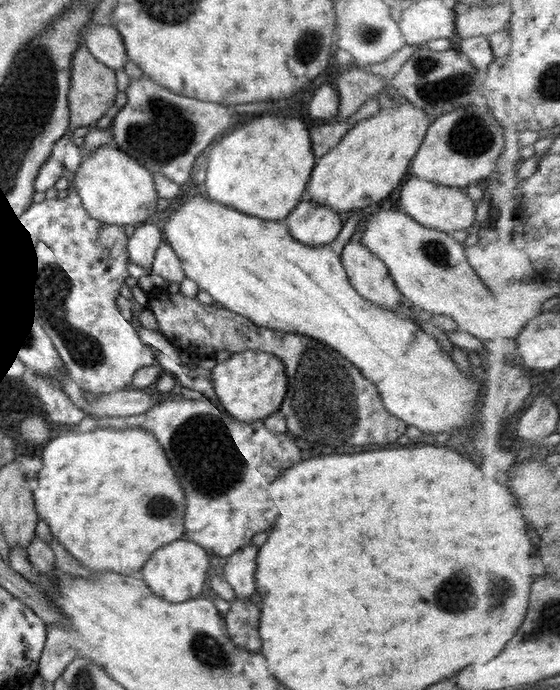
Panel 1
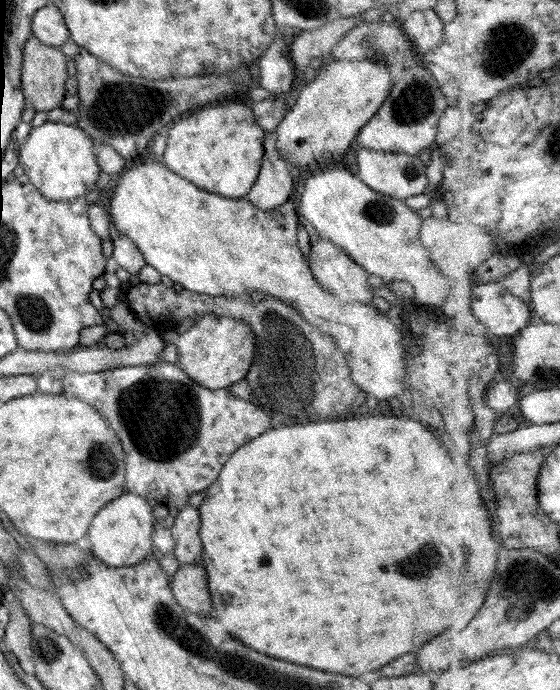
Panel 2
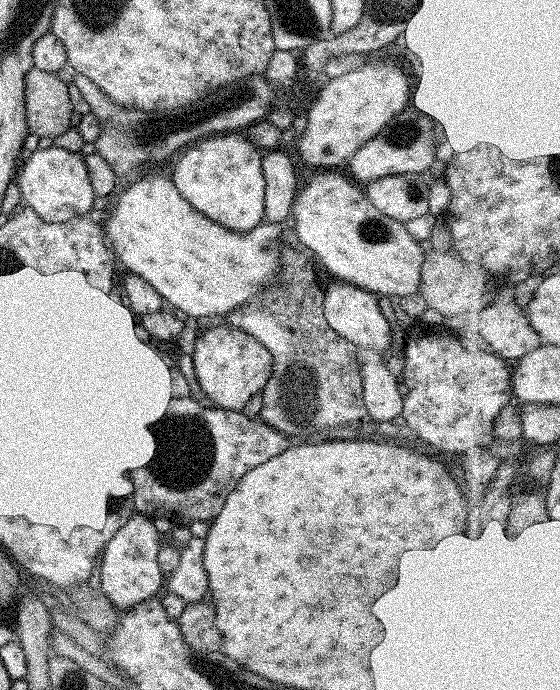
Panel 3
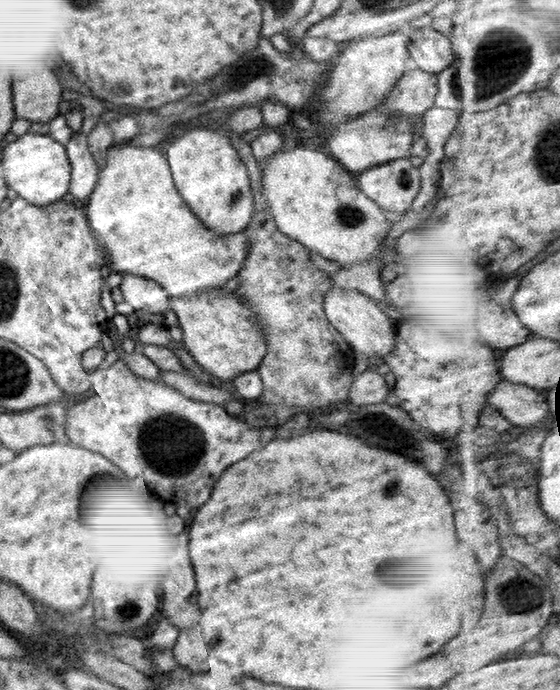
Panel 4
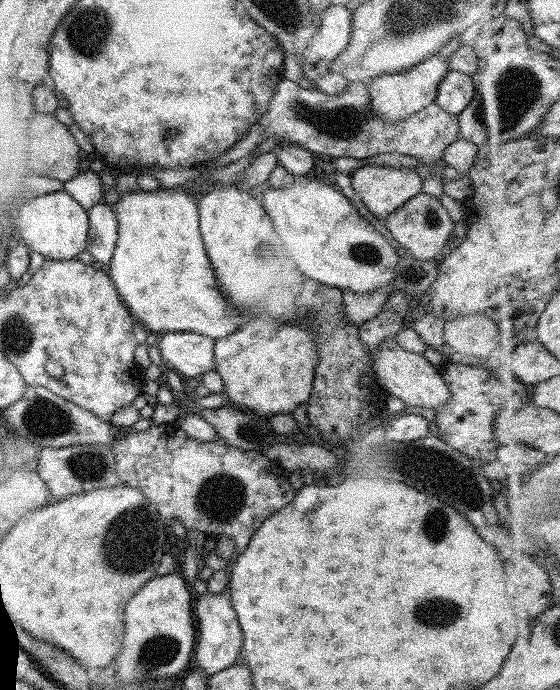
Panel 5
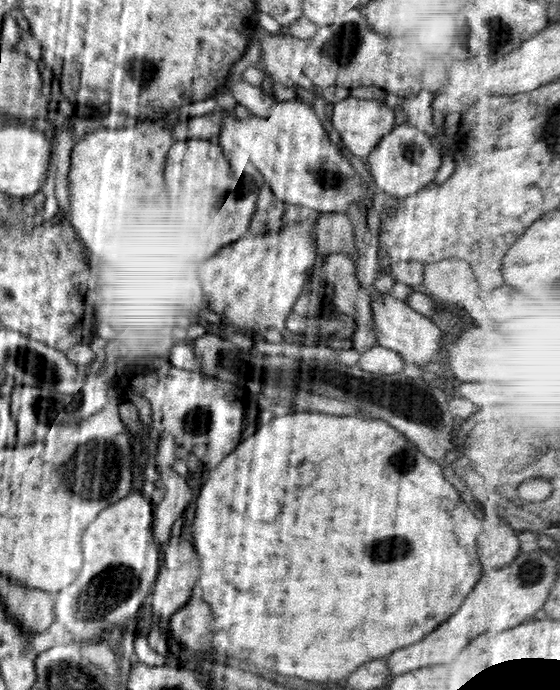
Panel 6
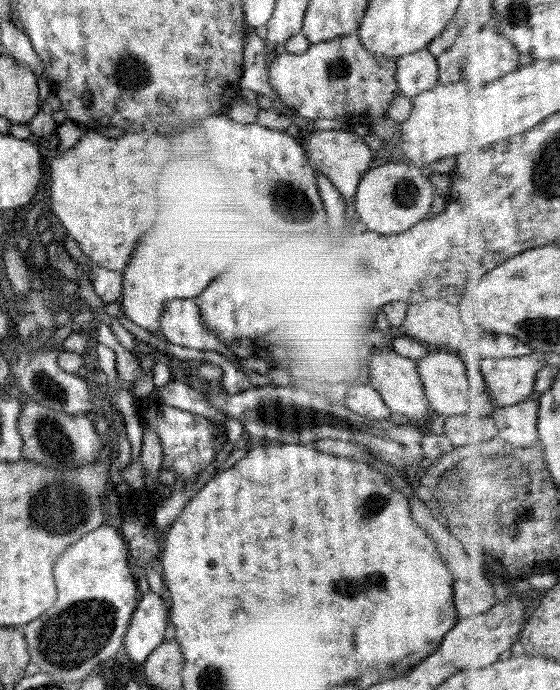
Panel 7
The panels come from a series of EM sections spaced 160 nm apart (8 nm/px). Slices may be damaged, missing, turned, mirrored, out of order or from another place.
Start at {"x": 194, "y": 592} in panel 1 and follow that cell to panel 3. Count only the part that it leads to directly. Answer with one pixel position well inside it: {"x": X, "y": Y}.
{"x": 130, "y": 574}

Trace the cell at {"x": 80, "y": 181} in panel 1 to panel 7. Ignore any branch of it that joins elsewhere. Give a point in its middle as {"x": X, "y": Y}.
{"x": 4, "y": 173}

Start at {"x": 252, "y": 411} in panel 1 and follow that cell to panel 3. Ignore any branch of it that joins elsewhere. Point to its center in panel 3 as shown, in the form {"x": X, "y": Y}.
{"x": 230, "y": 366}

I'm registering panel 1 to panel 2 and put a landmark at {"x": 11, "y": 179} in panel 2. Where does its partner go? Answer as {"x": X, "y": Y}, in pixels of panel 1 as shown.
{"x": 53, "y": 193}

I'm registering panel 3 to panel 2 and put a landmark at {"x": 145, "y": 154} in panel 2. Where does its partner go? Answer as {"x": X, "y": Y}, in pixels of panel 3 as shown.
{"x": 154, "y": 182}

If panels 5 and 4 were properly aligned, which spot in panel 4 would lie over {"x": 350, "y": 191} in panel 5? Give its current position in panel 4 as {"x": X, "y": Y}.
{"x": 321, "y": 147}

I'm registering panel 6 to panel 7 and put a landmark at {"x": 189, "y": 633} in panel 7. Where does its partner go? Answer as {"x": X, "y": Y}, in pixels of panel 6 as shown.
{"x": 207, "y": 600}

